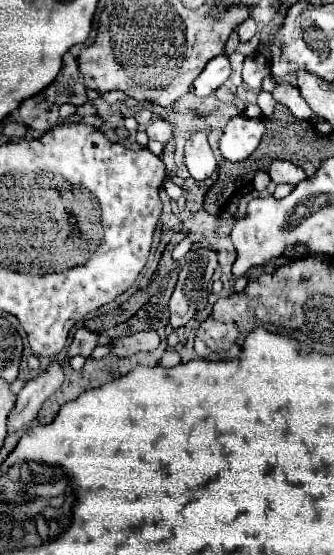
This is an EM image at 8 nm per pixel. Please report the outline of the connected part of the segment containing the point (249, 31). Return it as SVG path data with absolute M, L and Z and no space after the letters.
M248 17L244 23L240 23L238 33L240 33L240 41L250 41L258 31L258 25L254 21L254 17Z

